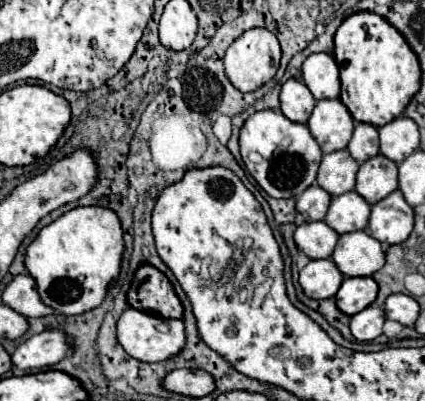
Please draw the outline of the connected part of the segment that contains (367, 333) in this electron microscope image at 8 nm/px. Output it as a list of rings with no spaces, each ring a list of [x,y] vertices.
[[[370,305],[364,311],[352,315],[350,329],[358,341],[374,341],[378,335],[382,335],[384,321],[384,309]]]

